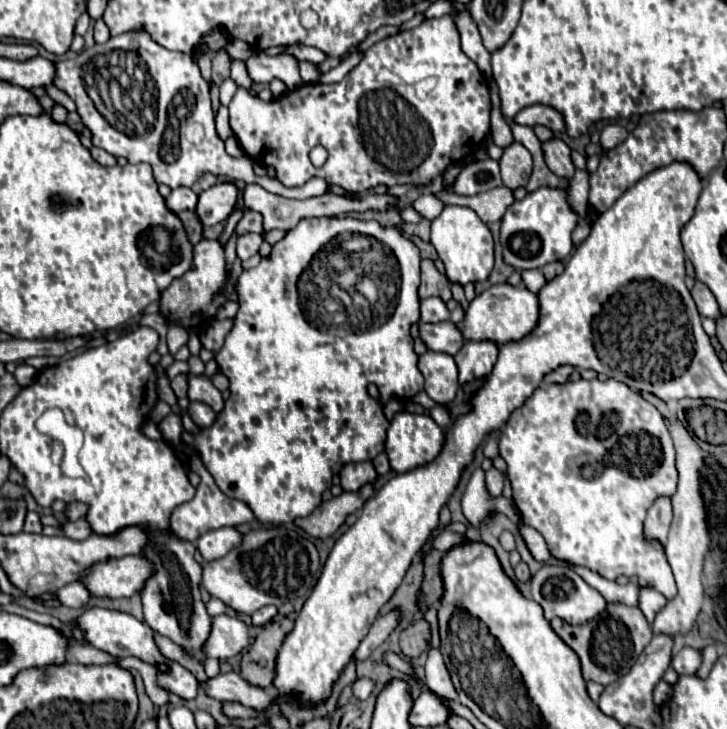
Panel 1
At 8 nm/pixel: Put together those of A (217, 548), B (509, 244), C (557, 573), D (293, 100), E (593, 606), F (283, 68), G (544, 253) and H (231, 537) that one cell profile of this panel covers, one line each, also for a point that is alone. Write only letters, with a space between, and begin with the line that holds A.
A H
B G
C E
D
F

